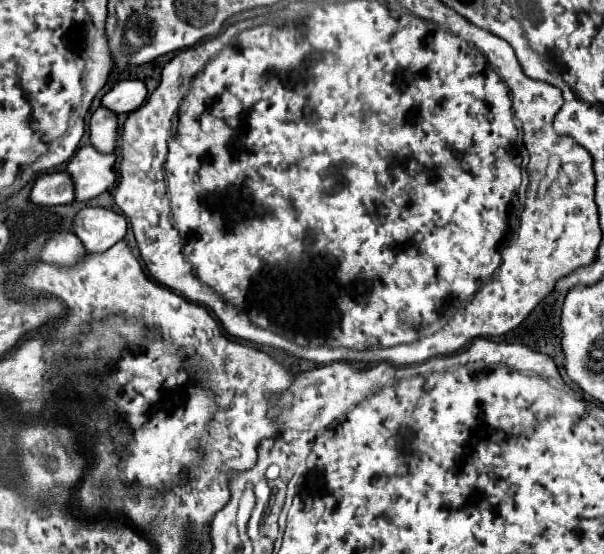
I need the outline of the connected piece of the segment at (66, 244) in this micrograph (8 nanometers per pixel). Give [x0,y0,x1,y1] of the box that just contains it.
[40,232,84,266]

